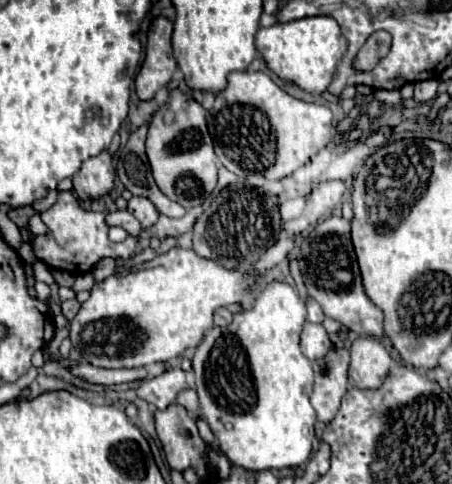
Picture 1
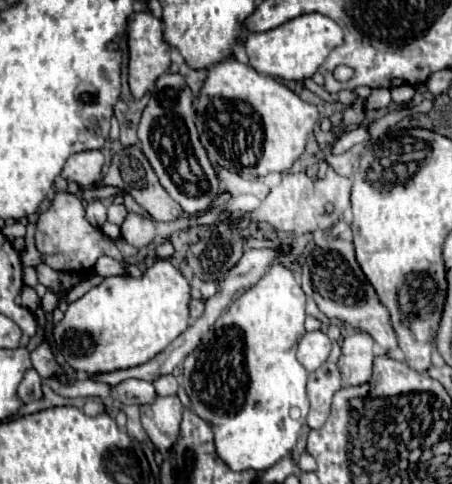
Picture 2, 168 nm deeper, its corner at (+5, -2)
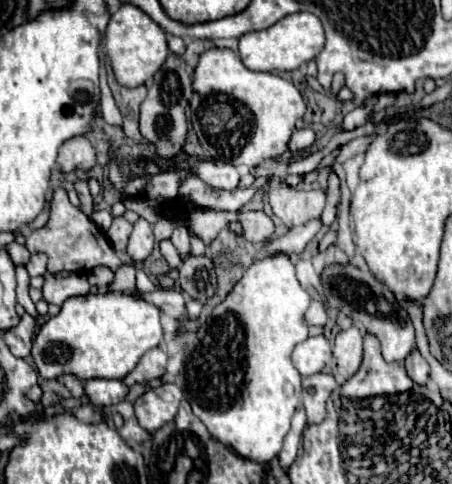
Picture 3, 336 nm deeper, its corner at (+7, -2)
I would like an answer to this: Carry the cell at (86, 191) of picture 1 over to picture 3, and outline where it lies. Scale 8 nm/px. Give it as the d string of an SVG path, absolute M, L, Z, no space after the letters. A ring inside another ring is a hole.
M74 137L70 141L66 141L60 151L58 151L58 167L62 173L72 173L72 171L90 171L96 165L96 149L92 147L92 143L86 137Z

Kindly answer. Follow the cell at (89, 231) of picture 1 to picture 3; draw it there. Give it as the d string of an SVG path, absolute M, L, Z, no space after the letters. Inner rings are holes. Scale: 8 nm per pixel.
M64 189L54 191L52 207L50 207L50 219L42 229L32 231L32 235L26 239L26 247L30 253L46 253L48 255L48 271L74 271L74 273L88 273L94 267L108 265L112 271L118 269L122 263L112 245L108 243L106 235L92 223L90 217L86 217L78 207L74 207L68 199L68 193Z

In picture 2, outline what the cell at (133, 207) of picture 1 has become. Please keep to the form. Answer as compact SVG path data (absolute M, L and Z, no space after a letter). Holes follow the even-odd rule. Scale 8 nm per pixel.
M128 213L124 225L122 225L122 237L134 245L136 249L142 249L154 241L156 227L154 221L148 217L142 217L138 213Z

